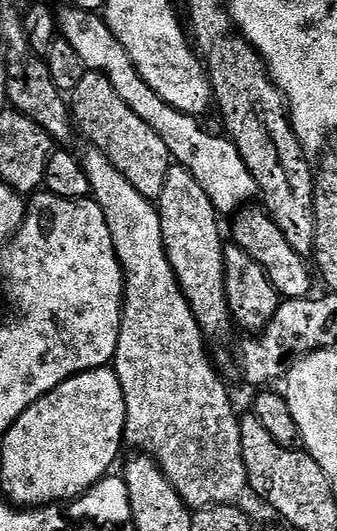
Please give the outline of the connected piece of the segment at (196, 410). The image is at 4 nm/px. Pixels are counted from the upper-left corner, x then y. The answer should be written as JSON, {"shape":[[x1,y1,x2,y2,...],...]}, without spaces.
{"shape":[[91,147,85,148,84,155,79,158,80,166,84,168,84,174,86,175,86,179,90,183,90,197,91,200,94,200,98,203,98,207,102,211,102,215,106,219,106,227,110,231,110,239,112,240,112,247,116,252,116,257,120,260,120,271,124,274,124,303,122,306,122,312,120,314,120,334,118,335,118,347,116,348,116,352,114,354,114,368,116,374,118,375,118,379,122,383,122,395,124,396,124,402,126,403,126,423,124,424,124,439,127,445,127,448,132,448,132,451,139,451,141,454,147,455,152,458,153,461,159,465,160,470,164,472,166,475,166,479,170,484,172,484,176,490,178,491,178,495,184,500,185,505,188,506,189,509,195,511,197,509,206,509,211,505,230,505,236,502,239,502,241,499,240,496,243,493,246,493,248,489,248,476,245,473,244,467,244,460,242,459,242,451,240,447,240,424,238,422,237,414,232,414,232,401,228,398,228,389,226,386,220,382,219,377,216,375,215,371,212,370,211,365,208,363,207,357,203,353,204,344,206,344,206,338,203,333,200,332,200,324,196,321,196,316,192,314,192,308,188,306,188,301,184,298,184,294,181,293,179,285,176,284,176,276,174,275,174,271,170,267,170,263,168,262,168,256,164,254,164,244,162,243,162,227,160,226,160,211,159,208,149,198,143,197,142,194,134,187,132,183,127,181,125,177,120,174,118,171,118,167,114,167,114,163,110,163,110,159,106,159,106,155,102,155,102,151,100,149,93,149]]}

